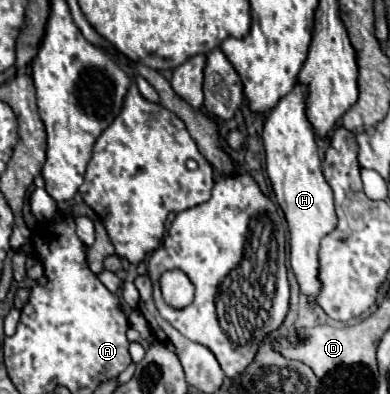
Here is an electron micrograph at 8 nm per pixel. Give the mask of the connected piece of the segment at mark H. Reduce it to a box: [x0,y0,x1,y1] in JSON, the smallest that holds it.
[263,84,337,304]

